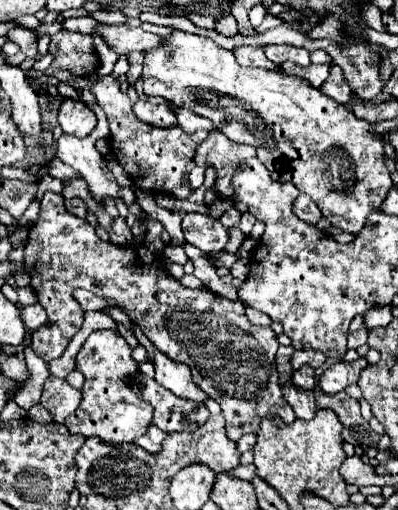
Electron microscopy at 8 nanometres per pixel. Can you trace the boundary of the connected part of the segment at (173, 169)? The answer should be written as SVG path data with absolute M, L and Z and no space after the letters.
M111 76L93 78L91 92L95 94L99 106L105 110L109 128L111 128L111 150L117 162L125 168L125 172L131 178L131 184L147 190L147 192L165 192L173 194L177 198L189 198L193 194L193 188L189 186L187 178L187 165L195 156L197 147L208 137L207 130L198 130L193 134L186 133L179 126L163 130L149 126L139 120L131 108L131 100L127 94L119 90L119 82Z

